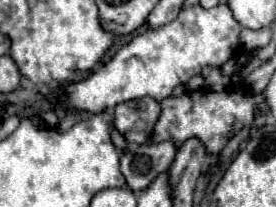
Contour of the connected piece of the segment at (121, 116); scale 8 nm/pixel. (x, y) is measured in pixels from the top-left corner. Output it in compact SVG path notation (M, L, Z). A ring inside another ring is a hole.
M151 97L123 101L115 107L115 129L129 143L145 143L153 131L159 113L161 107Z

